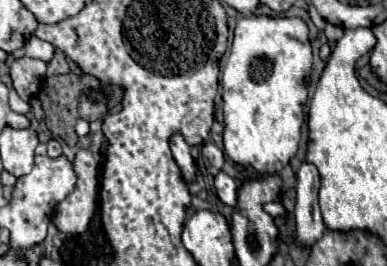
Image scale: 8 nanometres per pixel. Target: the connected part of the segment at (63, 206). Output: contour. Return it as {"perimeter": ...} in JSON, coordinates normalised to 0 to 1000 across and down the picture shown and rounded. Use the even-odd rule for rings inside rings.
{"perimeter":[[[204,560],[189,598],[199,695],[173,748],[142,778],[137,838],[163,876],[214,876],[251,778],[256,718],[256,583],[235,560]]]}

